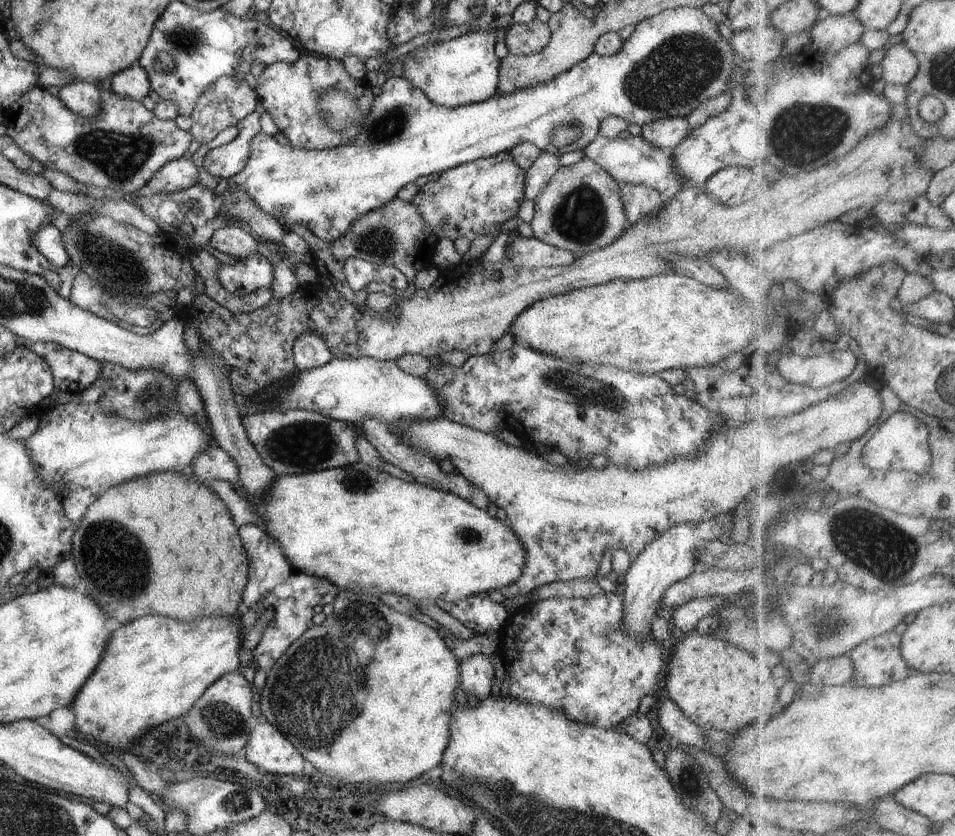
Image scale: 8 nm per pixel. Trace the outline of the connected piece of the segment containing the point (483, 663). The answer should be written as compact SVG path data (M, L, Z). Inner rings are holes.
M476 654L460 661L460 687L462 691L472 693L478 700L492 696L492 681L495 670L492 658Z

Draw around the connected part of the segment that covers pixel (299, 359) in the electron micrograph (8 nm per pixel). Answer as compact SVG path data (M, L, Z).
M304 332L296 338L292 349L292 356L296 368L300 371L310 371L325 366L334 356L326 344L326 340L312 332Z

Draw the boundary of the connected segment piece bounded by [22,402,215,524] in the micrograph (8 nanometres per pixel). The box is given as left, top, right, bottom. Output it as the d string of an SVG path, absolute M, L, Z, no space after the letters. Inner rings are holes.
M98 402L58 404L50 410L39 409L38 413L42 413L38 414L40 421L38 430L30 438L22 440L24 448L28 448L32 456L32 464L38 464L36 472L42 484L48 488L54 488L60 494L68 521L76 524L82 521L91 504L103 496L108 489L122 482L134 480L136 476L146 476L152 472L162 470L186 472L198 454L202 454L206 448L215 445L210 424L200 426L176 409L158 418L152 416L148 422L130 422L126 418L116 416L114 412L112 414L104 412Z

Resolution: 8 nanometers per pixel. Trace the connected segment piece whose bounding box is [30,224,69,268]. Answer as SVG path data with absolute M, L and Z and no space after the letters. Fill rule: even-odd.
M46 224L40 232L32 234L30 236L30 244L42 256L46 256L54 266L58 266L58 268L67 266L69 257L66 253L66 248L64 248L64 240L62 240L61 232L55 226Z

